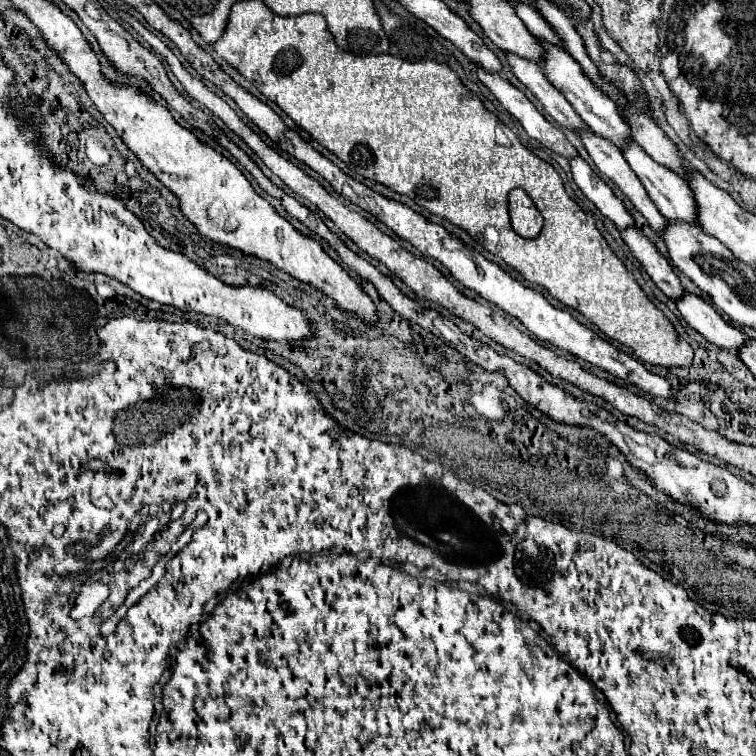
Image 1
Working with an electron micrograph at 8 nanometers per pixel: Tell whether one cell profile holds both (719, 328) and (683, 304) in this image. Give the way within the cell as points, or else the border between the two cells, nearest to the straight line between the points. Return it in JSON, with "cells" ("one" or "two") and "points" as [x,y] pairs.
{"cells":"one","points":[[716,332]]}

